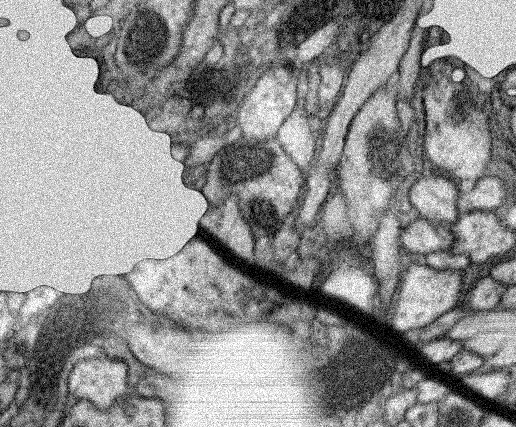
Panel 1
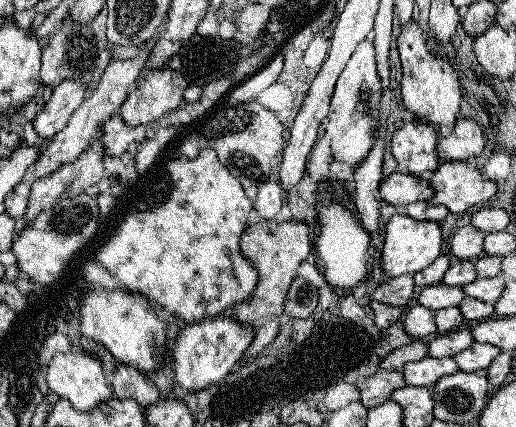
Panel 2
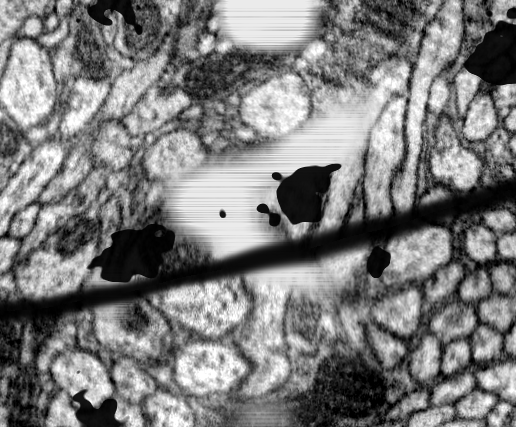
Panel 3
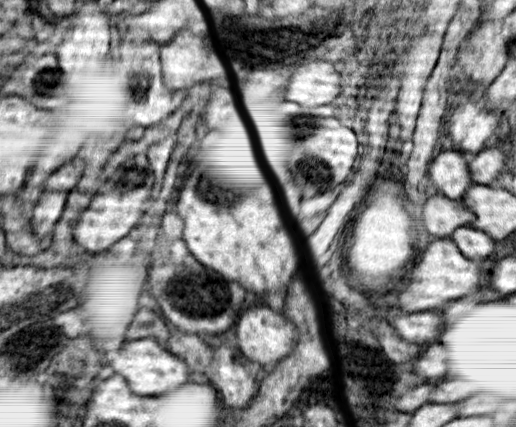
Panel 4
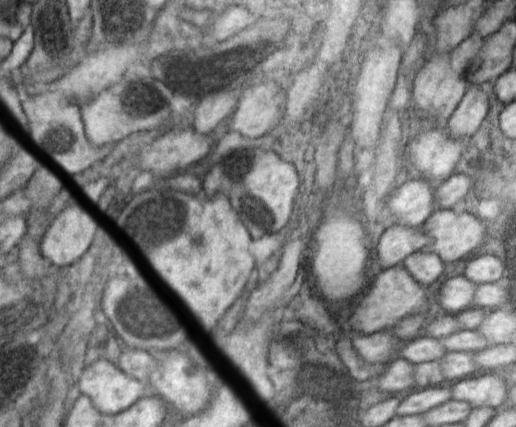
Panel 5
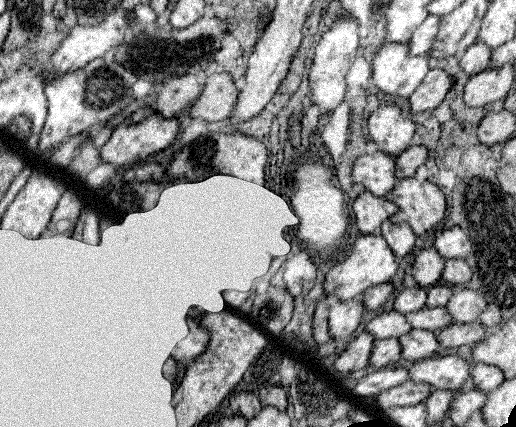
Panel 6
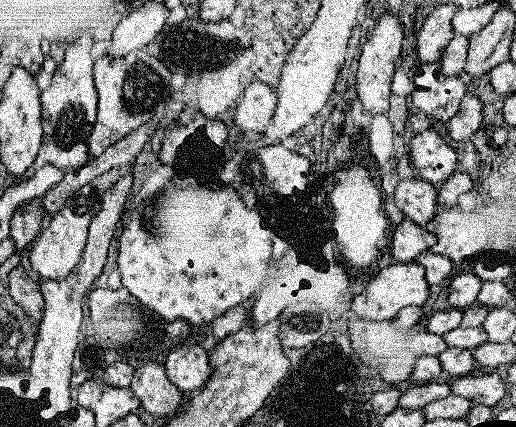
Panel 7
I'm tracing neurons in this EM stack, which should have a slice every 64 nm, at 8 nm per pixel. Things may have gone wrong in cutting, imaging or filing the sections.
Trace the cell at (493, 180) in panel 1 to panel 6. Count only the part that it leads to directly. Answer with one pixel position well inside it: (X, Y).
(416, 156)

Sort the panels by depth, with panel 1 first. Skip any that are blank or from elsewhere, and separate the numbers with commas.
1, 2, 3, 4, 5, 6, 7

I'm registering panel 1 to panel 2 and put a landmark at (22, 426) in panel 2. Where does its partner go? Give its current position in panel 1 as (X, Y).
(38, 425)

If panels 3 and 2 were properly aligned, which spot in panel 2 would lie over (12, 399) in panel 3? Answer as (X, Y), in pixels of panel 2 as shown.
(12, 406)

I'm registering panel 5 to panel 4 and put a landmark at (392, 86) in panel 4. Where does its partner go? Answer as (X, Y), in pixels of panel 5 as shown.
(344, 111)

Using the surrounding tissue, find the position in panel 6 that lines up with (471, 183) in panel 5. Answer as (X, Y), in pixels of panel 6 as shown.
(431, 152)

